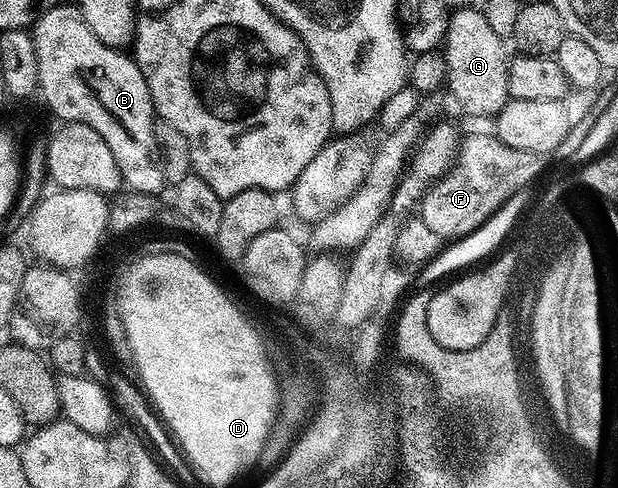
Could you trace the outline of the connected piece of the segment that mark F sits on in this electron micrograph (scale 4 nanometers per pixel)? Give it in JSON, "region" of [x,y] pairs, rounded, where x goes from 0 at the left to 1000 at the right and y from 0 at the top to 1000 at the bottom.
{"region":[[[788,273],[751,279],[733,336],[681,408],[684,455],[718,496],[736,496],[778,465],[806,428],[822,418],[819,412],[825,404],[837,402],[879,355],[880,316],[817,301],[806,281]]]}

